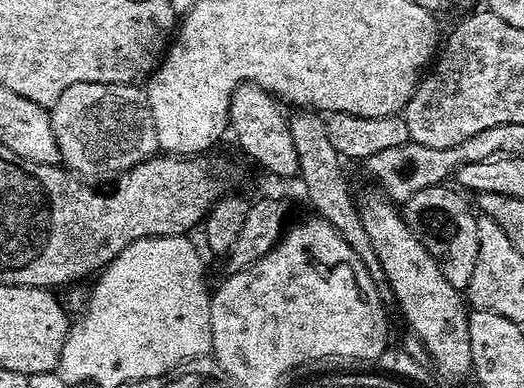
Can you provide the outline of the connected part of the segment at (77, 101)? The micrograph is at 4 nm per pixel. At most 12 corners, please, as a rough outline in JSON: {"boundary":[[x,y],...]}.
{"boundary":[[77,82],[50,114],[62,163],[114,178],[159,147],[146,91]]}

